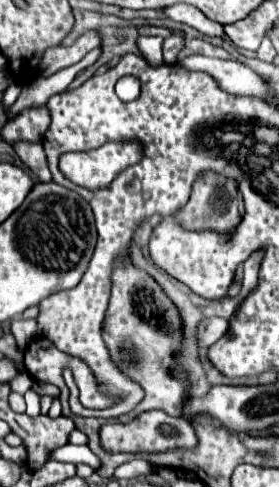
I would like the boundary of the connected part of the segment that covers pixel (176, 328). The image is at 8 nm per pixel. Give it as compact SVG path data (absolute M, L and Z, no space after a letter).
M117 262L113 270L111 302L105 316L105 344L109 346L113 362L117 362L117 366L145 390L143 402L131 414L121 418L133 418L135 414L157 408L167 414L181 416L181 402L187 398L185 386L181 376L169 374L169 366L173 364L171 356L177 352L179 342L181 318L159 284L137 266Z

